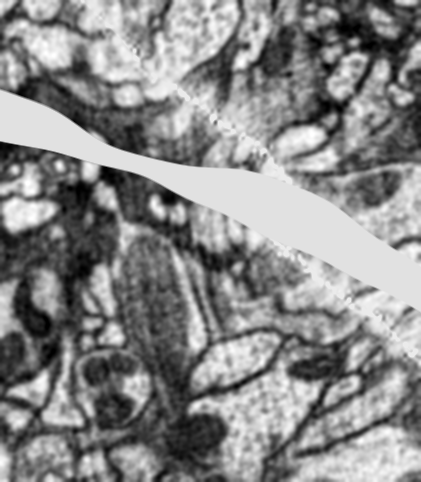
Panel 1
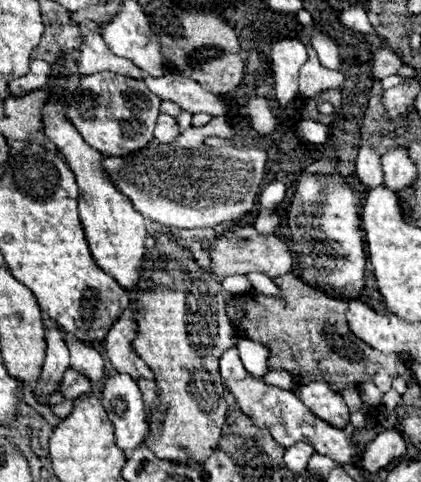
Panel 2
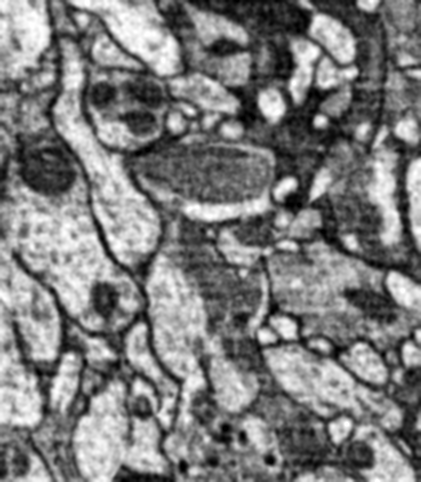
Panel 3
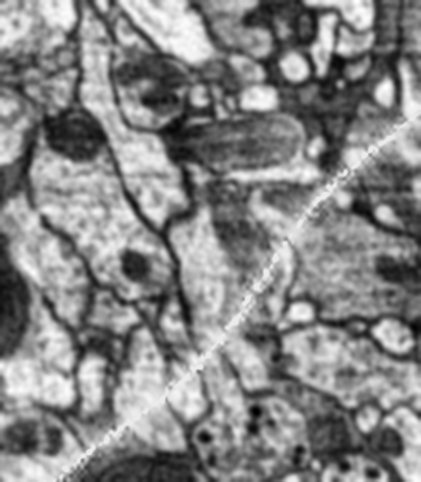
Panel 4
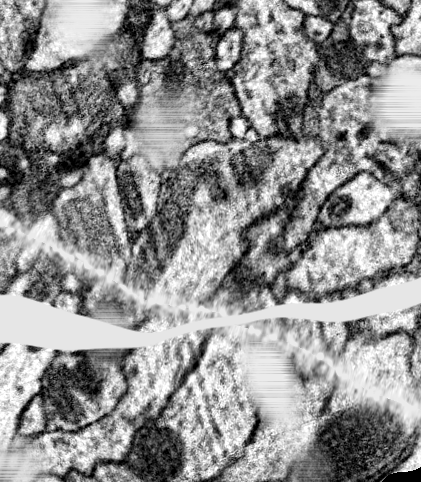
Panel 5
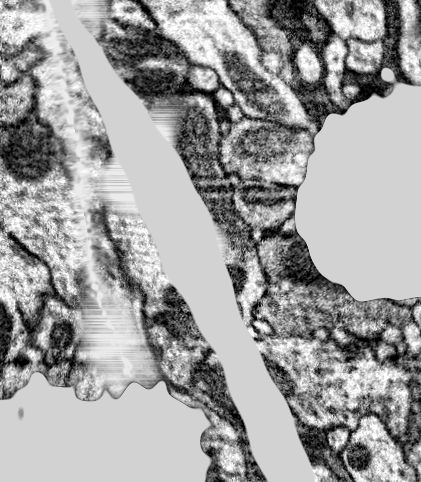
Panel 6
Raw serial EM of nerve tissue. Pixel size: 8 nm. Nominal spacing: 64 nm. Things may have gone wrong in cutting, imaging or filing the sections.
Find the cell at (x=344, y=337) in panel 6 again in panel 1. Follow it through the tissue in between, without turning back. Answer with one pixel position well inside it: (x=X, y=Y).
(x=352, y=67)

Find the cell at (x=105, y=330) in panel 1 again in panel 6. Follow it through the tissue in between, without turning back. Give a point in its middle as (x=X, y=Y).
(x=203, y=80)

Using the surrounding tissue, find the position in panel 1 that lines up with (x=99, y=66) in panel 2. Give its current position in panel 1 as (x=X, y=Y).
(x=69, y=410)

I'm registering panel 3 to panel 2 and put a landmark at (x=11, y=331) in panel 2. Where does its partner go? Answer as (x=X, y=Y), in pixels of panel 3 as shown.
(x=29, y=331)

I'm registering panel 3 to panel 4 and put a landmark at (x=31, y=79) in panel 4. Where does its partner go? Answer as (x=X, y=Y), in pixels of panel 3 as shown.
(x=1, y=103)

